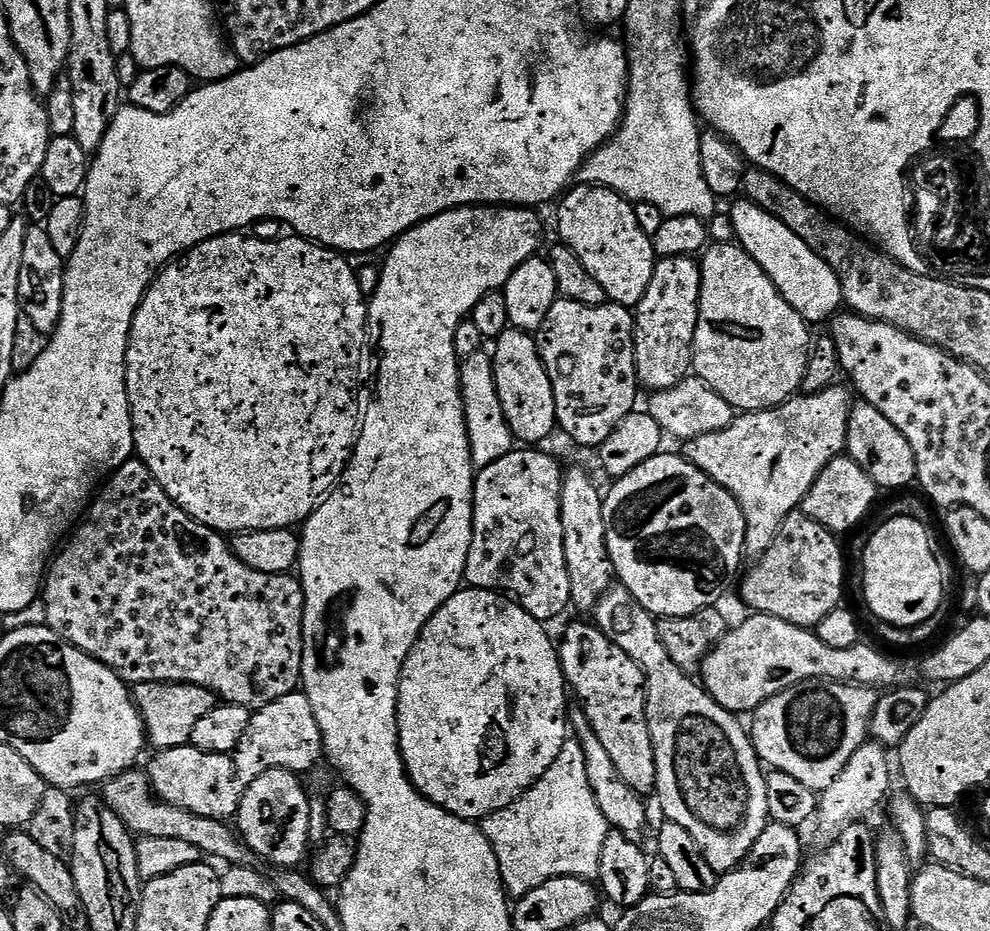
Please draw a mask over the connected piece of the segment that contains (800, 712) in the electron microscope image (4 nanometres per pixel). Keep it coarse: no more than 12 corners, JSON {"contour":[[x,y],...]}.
{"contour":[[807,680],[751,717],[756,754],[817,794],[869,739],[877,689]]}

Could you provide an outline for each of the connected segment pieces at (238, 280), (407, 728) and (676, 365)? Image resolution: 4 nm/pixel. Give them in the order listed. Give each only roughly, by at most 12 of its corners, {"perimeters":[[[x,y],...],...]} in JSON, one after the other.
{"perimeters":[[[204,240],[132,320],[135,455],[221,534],[360,437],[357,269]],[[461,587],[400,675],[412,785],[479,822],[570,739],[557,645]],[[657,259],[636,305],[636,378],[689,379],[700,266]]]}

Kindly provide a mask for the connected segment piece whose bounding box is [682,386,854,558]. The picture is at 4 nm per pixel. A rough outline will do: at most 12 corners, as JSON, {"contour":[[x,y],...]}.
{"contour":[[831,386],[683,441],[770,550],[845,451],[854,396]]}

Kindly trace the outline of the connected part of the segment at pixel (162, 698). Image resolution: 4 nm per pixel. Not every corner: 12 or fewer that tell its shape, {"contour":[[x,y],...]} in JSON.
{"contour":[[146,682],[131,689],[146,740],[185,747],[218,703],[193,684]]}

